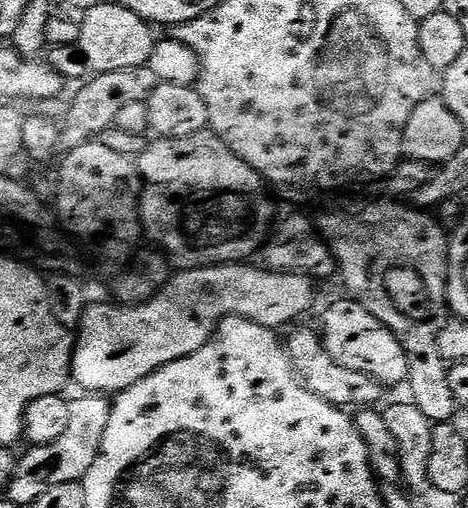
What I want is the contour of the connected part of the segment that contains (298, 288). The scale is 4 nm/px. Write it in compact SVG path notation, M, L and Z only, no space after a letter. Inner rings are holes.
M247 261L230 262L214 266L184 268L181 274L173 273L168 283L149 302L137 306L121 306L108 302L93 301L84 310L80 325L74 334L72 348L71 381L89 394L115 396L121 390L138 384L167 362L182 360L212 339L212 332L224 318L245 318L254 324L281 328L287 322L295 323L312 306L316 298L316 286L311 277L299 272L270 270L263 265L248 266Z

